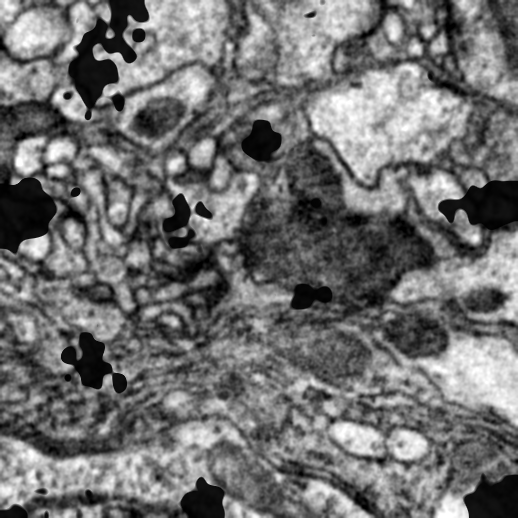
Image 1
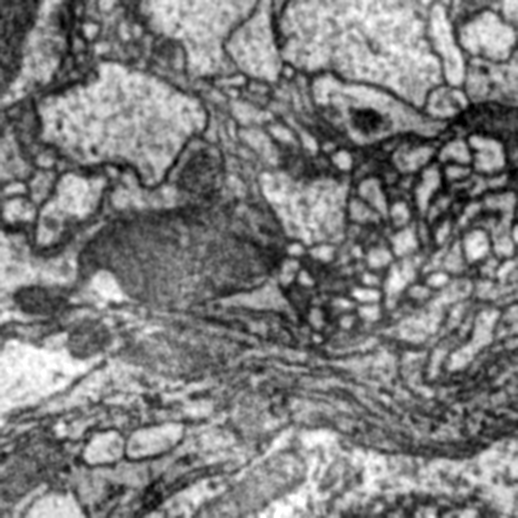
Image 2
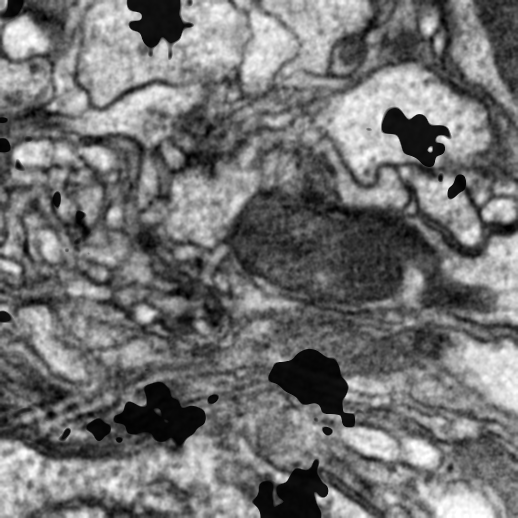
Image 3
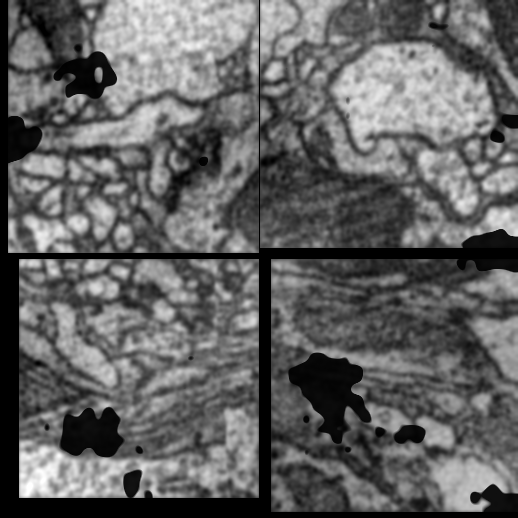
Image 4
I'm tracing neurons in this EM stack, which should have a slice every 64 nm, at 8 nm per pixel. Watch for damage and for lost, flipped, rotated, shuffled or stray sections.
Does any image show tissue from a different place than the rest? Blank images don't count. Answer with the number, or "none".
none

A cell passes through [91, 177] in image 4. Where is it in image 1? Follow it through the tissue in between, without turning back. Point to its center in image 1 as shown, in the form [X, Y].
[63, 148]

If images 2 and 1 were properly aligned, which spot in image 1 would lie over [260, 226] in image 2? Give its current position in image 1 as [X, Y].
[257, 226]

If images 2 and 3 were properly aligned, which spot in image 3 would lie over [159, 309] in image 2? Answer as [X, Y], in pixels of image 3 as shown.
[358, 309]

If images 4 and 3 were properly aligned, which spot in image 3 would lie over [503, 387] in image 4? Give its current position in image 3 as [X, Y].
[493, 412]

